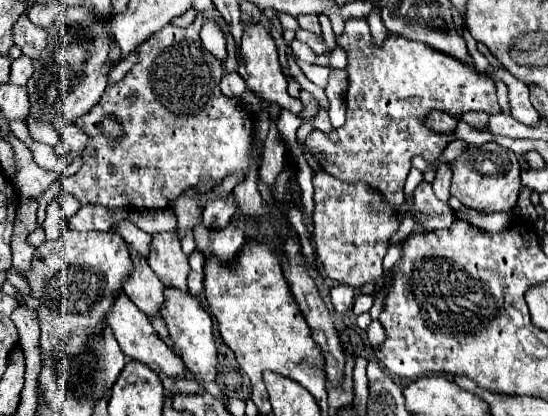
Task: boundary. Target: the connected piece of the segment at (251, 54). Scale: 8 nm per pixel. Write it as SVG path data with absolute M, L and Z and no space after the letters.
M248 26L244 30L242 36L242 44L240 44L240 54L242 54L242 64L238 68L240 76L246 80L246 86L256 92L258 96L262 96L266 102L278 104L280 108L286 108L290 112L294 112L296 116L302 114L304 104L288 94L288 80L282 74L282 66L278 62L278 50L274 44L274 38L268 34L268 30L264 26Z

